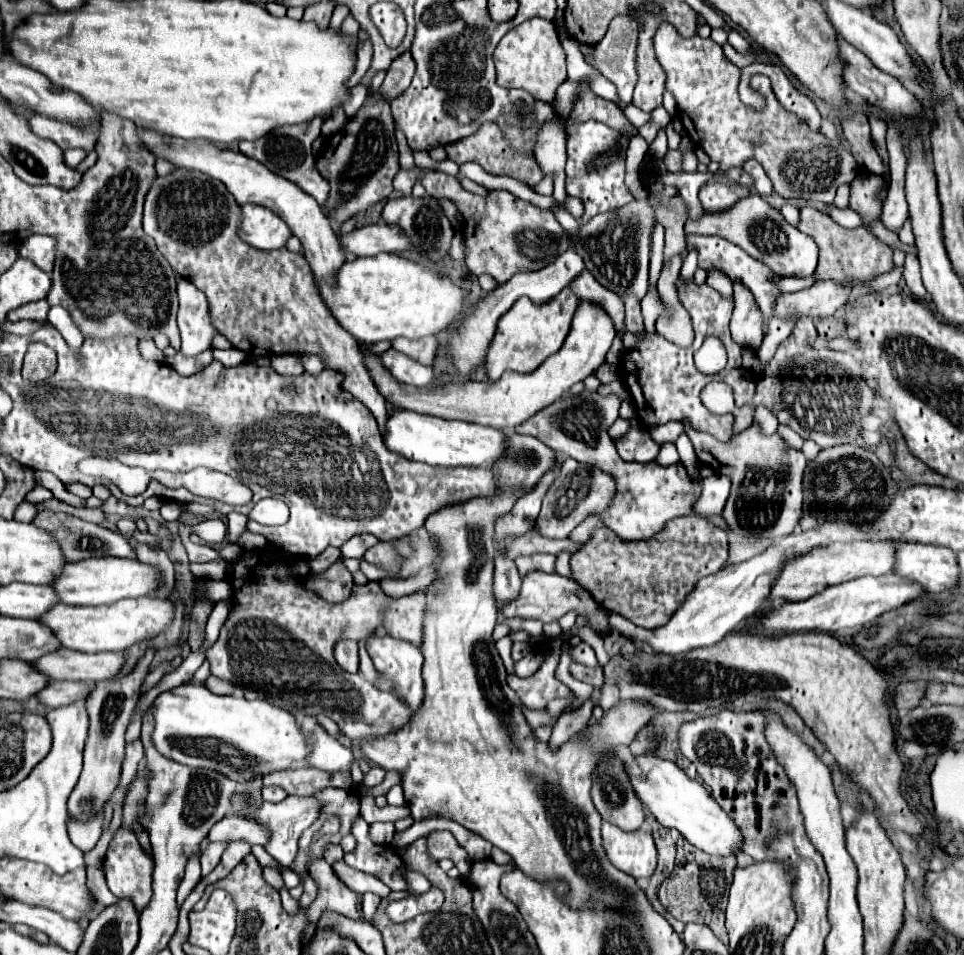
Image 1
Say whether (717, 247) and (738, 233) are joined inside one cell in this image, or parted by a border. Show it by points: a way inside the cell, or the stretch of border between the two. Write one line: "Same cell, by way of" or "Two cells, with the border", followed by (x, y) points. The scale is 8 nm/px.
Two cells, with the border (688, 237), (693, 235), (718, 235), (725, 238), (742, 248), (752, 258), (758, 259), (762, 264), (770, 267), (770, 270), (773, 270), (777, 277)

